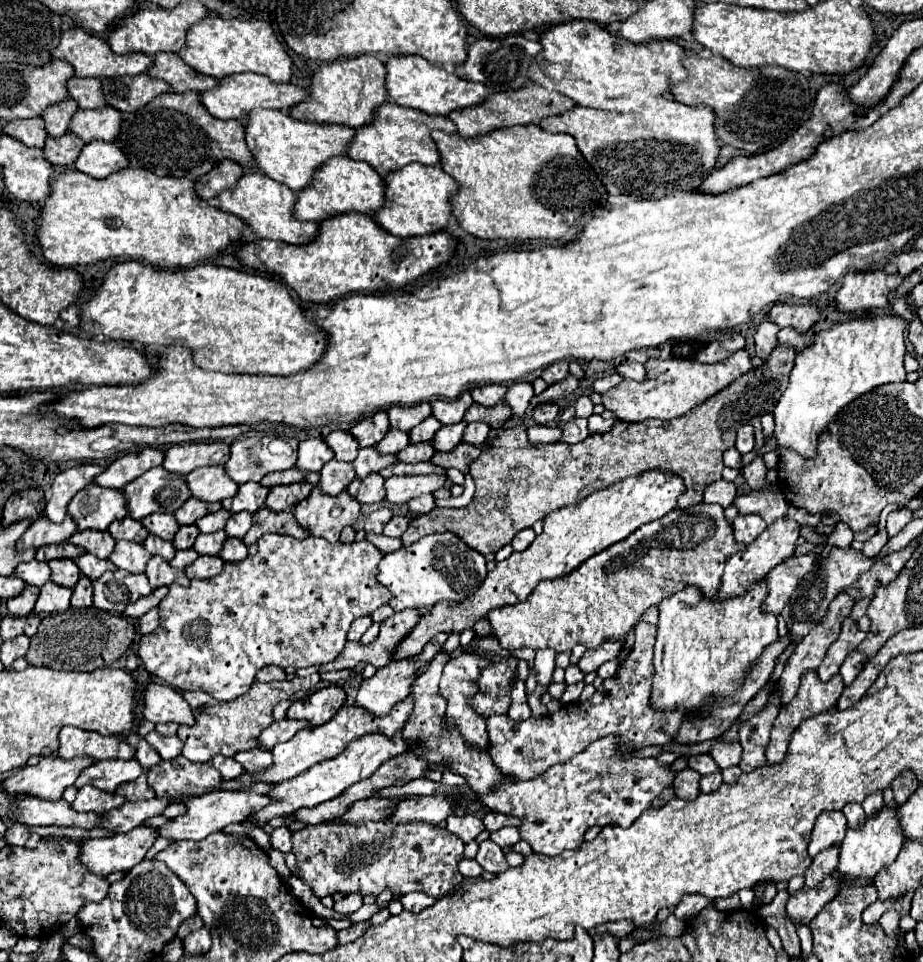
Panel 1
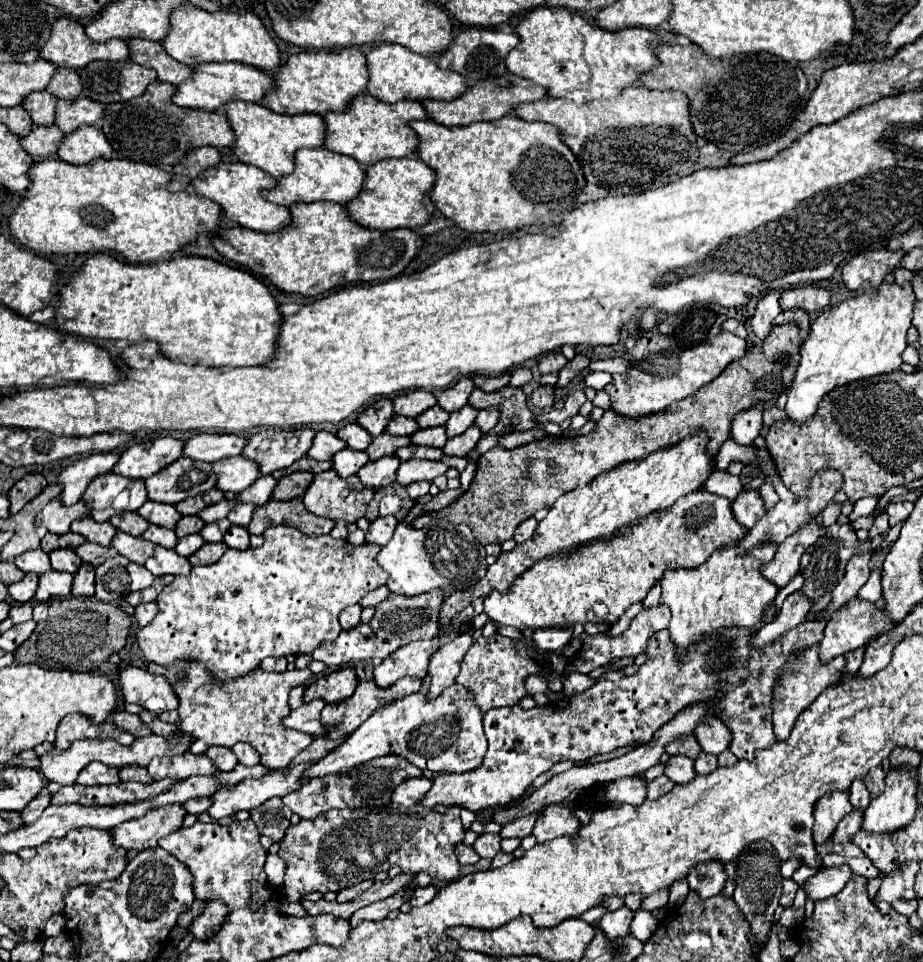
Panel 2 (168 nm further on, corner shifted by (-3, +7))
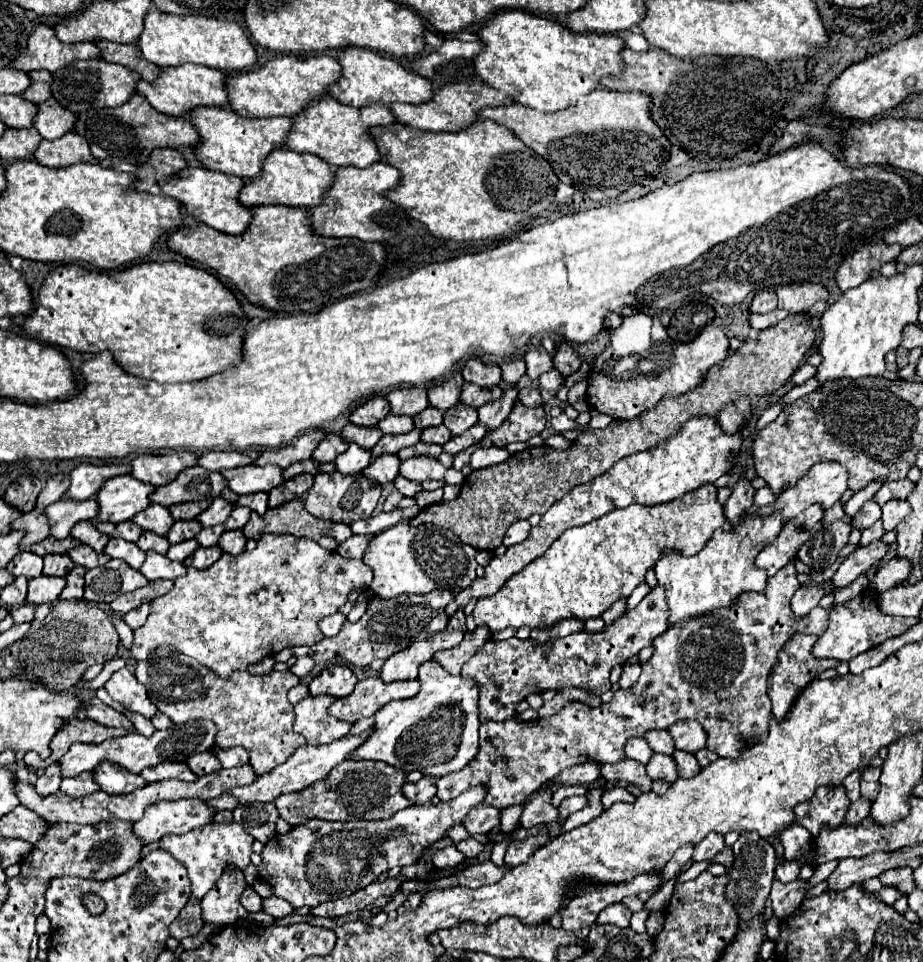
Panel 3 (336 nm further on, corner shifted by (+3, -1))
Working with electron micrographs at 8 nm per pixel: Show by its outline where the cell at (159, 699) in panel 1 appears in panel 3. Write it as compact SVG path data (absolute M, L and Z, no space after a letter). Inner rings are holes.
M127 668L113 672L113 676L107 680L103 688L109 692L113 700L121 702L127 710L139 712L145 718L153 718L157 714L157 706L149 700L145 686L139 684Z

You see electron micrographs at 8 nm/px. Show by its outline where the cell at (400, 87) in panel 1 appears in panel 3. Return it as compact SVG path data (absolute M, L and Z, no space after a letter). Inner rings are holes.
M347 48L343 54L337 58L339 64L343 66L341 78L329 88L329 94L349 106L363 108L367 104L385 104L391 106L395 102L407 102L407 104L423 104L425 100L431 100L435 94L435 86L425 80L423 76L409 72L403 68L399 62L393 58L381 56L373 50L363 50L363 48Z

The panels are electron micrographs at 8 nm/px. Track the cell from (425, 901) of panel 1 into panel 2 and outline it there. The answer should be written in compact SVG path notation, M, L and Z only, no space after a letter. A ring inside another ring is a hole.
M431 884L431 886L425 886L425 888L417 888L415 892L413 892L413 898L411 898L411 906L423 906L423 904L427 904L433 896L437 894L437 888Z

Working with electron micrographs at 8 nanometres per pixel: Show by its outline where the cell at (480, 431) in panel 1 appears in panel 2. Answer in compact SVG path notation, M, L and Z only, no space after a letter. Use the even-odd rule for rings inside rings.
M485 408L485 410L479 410L479 416L475 420L475 426L481 428L481 432L489 432L499 420L499 410L497 408Z

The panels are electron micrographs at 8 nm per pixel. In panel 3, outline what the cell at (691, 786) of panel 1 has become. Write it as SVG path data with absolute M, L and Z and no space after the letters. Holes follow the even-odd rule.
M653 754L651 762L647 764L647 774L651 780L663 780L669 784L673 784L679 778L675 760L665 754Z

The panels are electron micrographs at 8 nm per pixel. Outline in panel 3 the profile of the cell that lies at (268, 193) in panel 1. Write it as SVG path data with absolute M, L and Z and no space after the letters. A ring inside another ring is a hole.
M185 168L177 176L161 182L161 190L165 196L171 196L185 204L187 212L201 220L203 224L221 230L225 234L243 234L251 224L251 210L239 202L239 192L245 186L243 178L227 176L223 172L207 170L207 168Z

